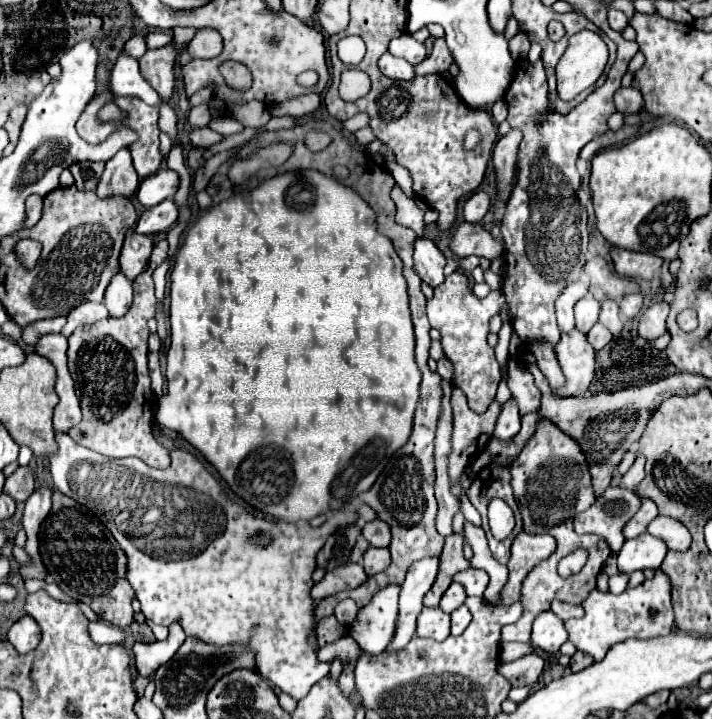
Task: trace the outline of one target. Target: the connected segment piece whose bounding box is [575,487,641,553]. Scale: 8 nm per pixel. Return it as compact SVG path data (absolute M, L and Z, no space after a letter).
M609 487L597 501L575 517L577 533L597 533L607 539L613 553L619 553L625 537L625 523L639 511L641 499L637 493L623 487Z

